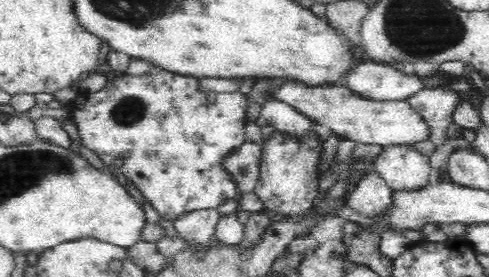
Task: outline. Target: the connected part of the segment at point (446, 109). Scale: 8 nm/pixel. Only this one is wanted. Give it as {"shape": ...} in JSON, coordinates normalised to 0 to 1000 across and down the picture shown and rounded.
{"shape":[[[871,318],[832,361],[851,404],[881,451],[883,516],[898,527],[920,505],[910,498],[910,484],[920,448],[926,444],[928,401],[947,368],[941,336],[912,329],[912,321]]]}

